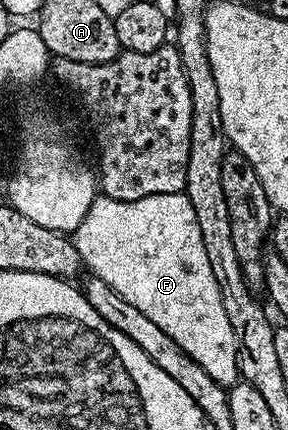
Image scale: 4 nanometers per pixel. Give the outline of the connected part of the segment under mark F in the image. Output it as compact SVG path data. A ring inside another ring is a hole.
M158 193L150 197L142 197L138 201L118 201L107 197L97 197L90 205L86 217L76 227L74 242L80 254L81 264L87 270L89 267L95 278L106 281L106 285L110 285L110 289L114 289L114 293L126 297L126 301L130 301L130 305L135 305L140 312L146 313L146 317L150 317L150 321L154 321L154 325L158 325L158 329L163 329L170 337L174 337L174 341L178 341L178 345L182 345L182 349L186 349L186 353L190 353L190 357L194 357L194 361L198 361L198 365L202 365L202 369L206 369L206 373L210 373L210 377L214 377L214 381L218 381L226 389L237 382L236 334L234 329L230 329L230 320L226 317L226 309L222 309L222 297L218 293L218 281L214 281L214 273L206 261L206 248L202 245L202 232L198 229L198 220L194 217L194 209L190 205L187 195L183 193Z

